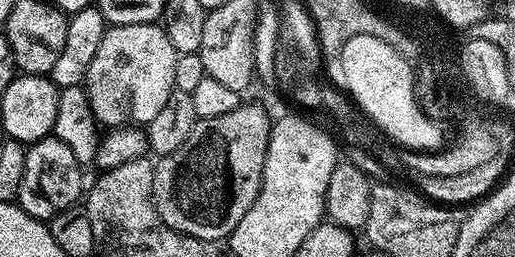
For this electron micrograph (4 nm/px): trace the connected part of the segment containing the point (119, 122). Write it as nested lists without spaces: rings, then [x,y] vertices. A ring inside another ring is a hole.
[[[163,24],[113,25],[105,28],[102,43],[84,76],[83,88],[88,95],[112,95],[108,101],[98,101],[97,122],[104,127],[134,125],[147,127],[150,119],[162,111],[170,99],[174,83],[174,63],[178,54],[168,38]]]

